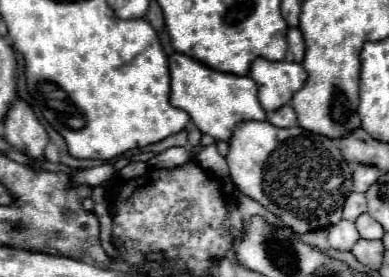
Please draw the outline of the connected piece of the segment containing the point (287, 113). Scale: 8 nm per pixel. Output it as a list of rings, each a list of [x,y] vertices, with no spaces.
[[[285,105],[285,107],[277,109],[277,111],[271,111],[267,115],[267,121],[273,123],[275,127],[295,127],[297,125],[297,115],[295,115],[291,105]]]

